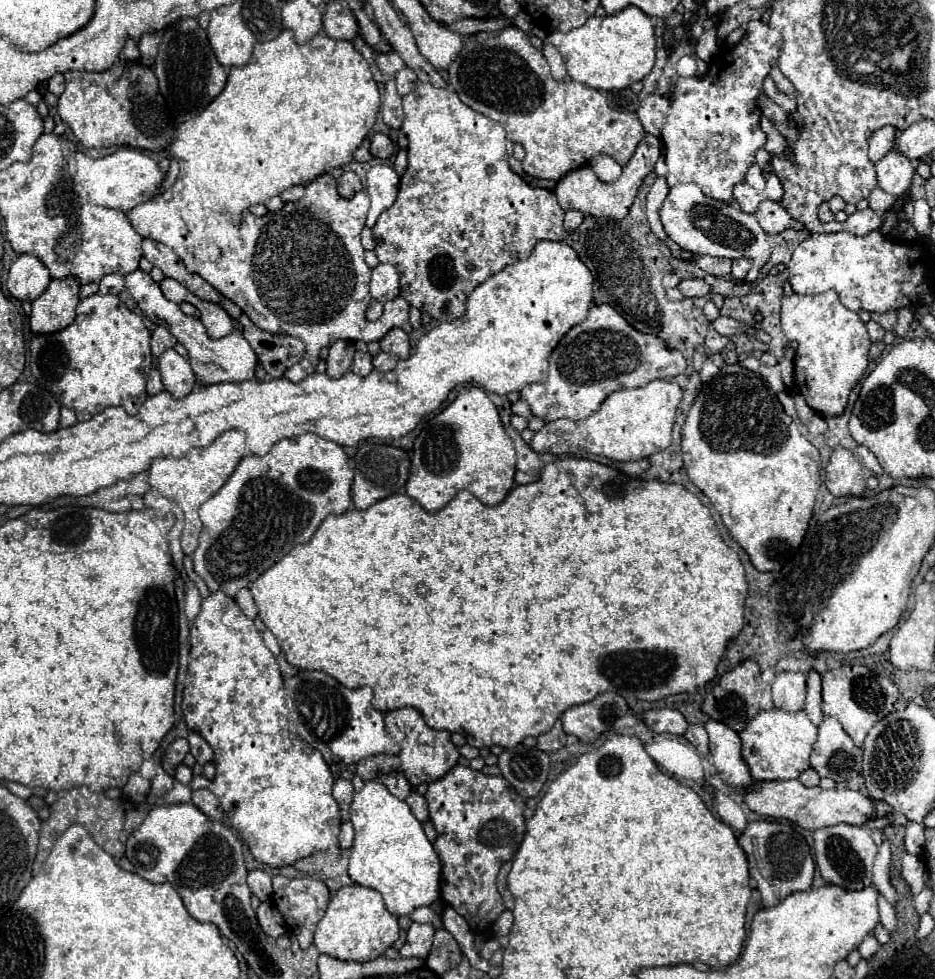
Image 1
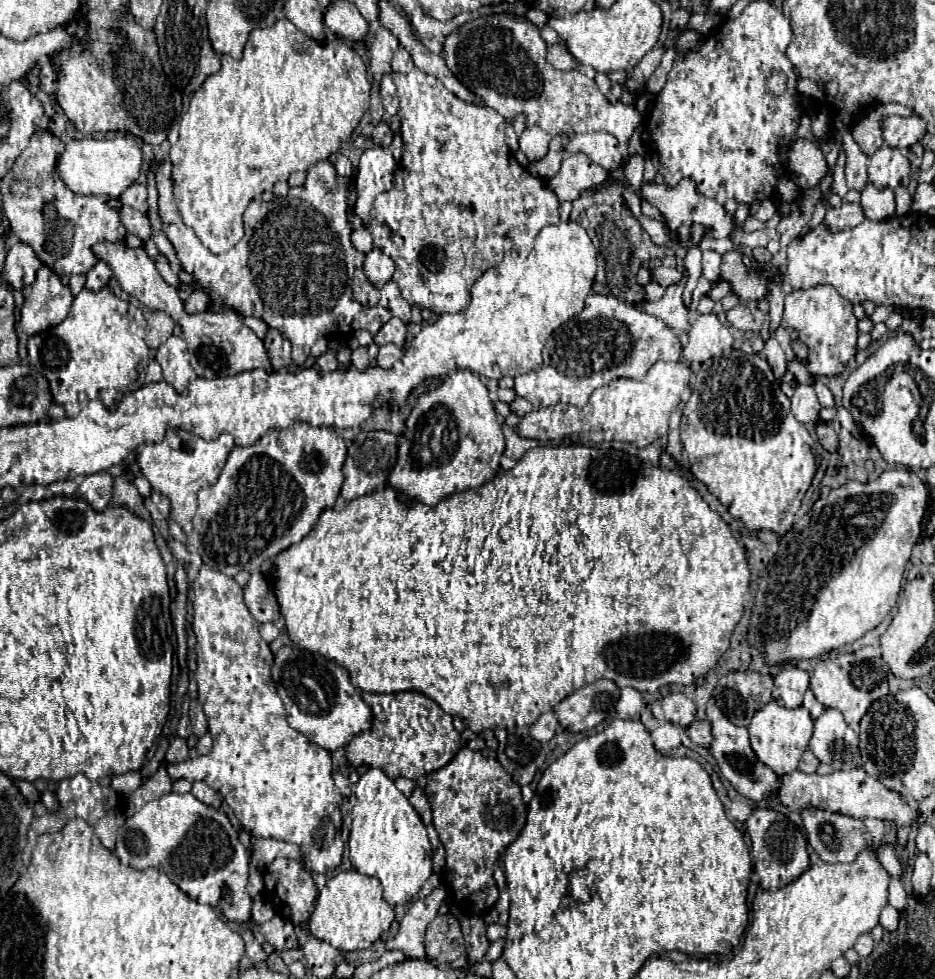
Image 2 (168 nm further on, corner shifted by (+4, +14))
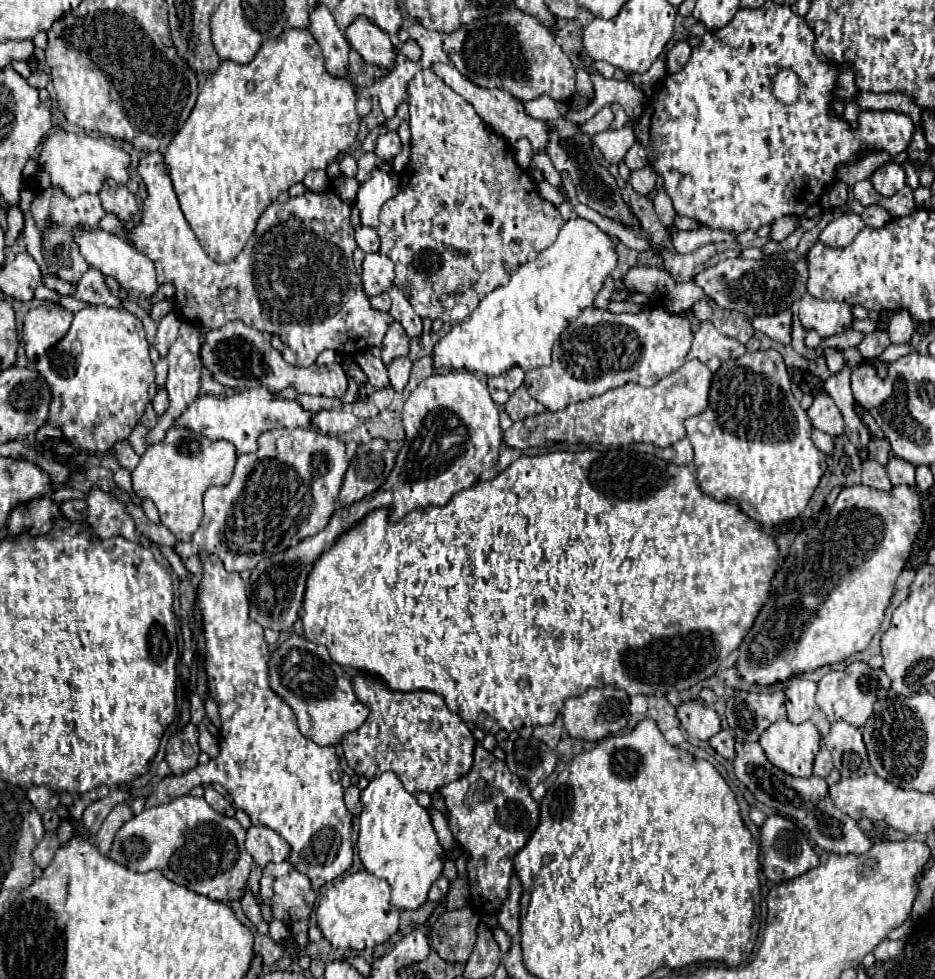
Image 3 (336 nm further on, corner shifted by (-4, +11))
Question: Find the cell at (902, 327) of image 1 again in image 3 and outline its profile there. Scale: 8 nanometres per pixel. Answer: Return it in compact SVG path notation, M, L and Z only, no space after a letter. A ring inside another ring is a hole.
M896 311L888 323L888 333L892 343L908 343L914 333L914 323L908 311Z

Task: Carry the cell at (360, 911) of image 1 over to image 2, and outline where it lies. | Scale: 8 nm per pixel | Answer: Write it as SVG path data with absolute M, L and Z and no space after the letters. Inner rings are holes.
M348 870L330 878L326 886L320 890L308 928L314 938L324 940L336 950L346 952L370 948L370 944L390 928L394 919L392 906L382 898L380 880L358 874L356 870Z

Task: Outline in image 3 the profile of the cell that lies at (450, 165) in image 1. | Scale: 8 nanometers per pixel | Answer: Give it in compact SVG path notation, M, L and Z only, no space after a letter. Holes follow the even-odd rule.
M422 69L418 71L410 83L408 83L408 99L406 103L409 106L409 127L412 131L412 155L410 155L410 163L406 165L406 169L400 173L400 193L392 199L388 199L384 205L382 205L382 211L380 211L380 225L378 225L378 237L382 241L382 247L380 247L380 253L390 257L396 265L396 279L394 279L394 285L404 291L406 299L412 303L414 311L420 315L420 317L428 317L428 319L442 319L444 323L458 323L462 319L468 317L468 313L472 309L478 307L480 299L484 295L488 295L492 289L500 287L500 285L506 285L510 281L510 275L518 269L518 265L526 263L526 261L532 261L540 251L544 251L548 245L552 245L552 241L556 239L556 233L558 229L564 225L564 219L560 215L560 211L544 201L536 189L536 181L532 179L532 175L528 171L524 171L522 167L516 165L514 161L514 153L512 153L512 147L508 141L504 141L504 137L500 137L498 133L492 131L490 125L486 125L482 121L482 117L474 111L474 107L464 101L458 93L454 93L440 77L436 77L430 69Z

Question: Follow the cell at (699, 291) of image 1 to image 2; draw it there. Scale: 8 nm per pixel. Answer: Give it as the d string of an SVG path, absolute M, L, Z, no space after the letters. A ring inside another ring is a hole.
M652 266L650 272L652 272L652 280L664 288L676 284L682 278L682 274L676 268L668 268L668 266Z

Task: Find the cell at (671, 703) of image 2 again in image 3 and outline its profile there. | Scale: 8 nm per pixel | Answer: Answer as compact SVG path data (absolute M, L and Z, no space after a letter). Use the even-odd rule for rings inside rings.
M684 701L676 707L676 717L682 723L682 727L688 731L694 739L710 739L714 733L720 731L720 717L714 709L706 707L702 701Z

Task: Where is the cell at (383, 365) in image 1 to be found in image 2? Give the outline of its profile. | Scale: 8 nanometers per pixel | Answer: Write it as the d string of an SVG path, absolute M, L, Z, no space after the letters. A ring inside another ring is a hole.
M384 344L380 348L380 352L378 352L378 358L376 358L378 360L378 366L384 368L384 370L390 370L394 366L394 362L402 358L402 354L404 354L402 348L398 348L394 344Z

